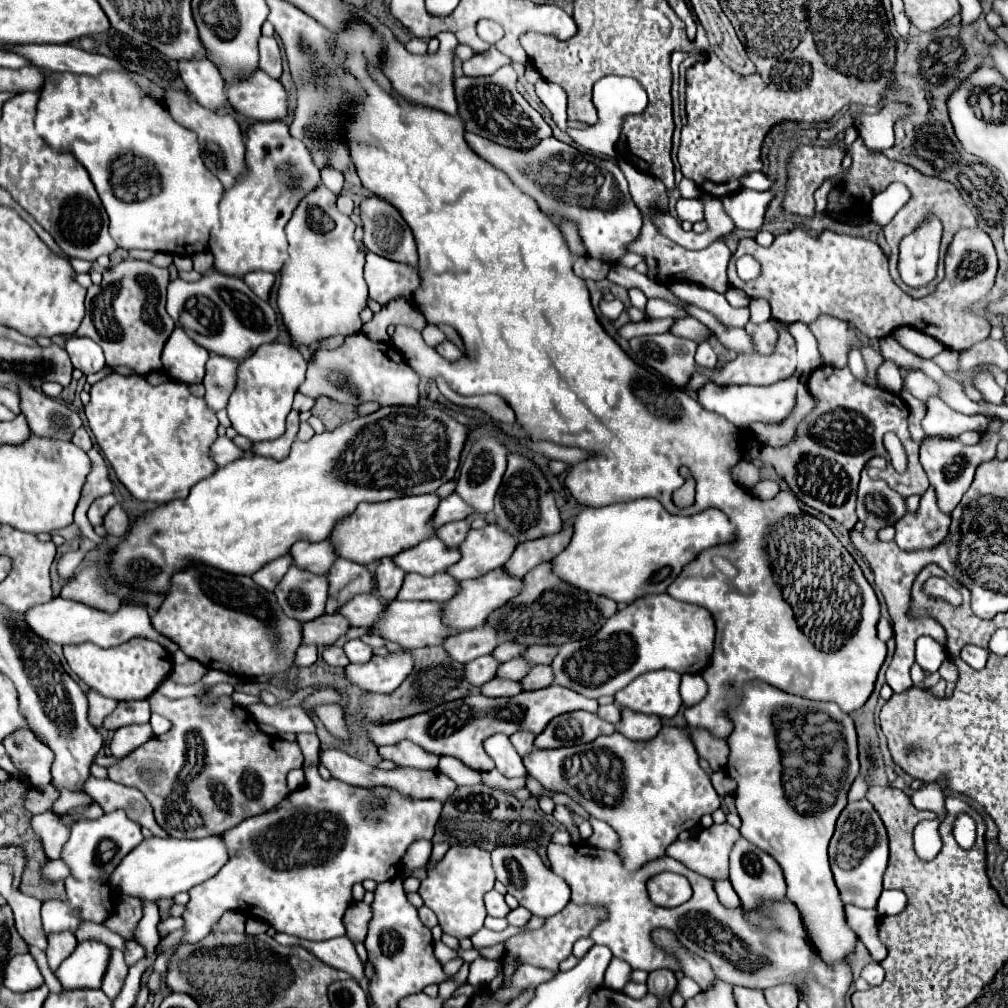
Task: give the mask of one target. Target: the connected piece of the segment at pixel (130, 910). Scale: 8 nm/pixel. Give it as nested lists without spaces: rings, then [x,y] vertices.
[[[125,896],[121,900],[121,910],[113,912],[109,920],[103,922],[103,926],[107,926],[109,930],[123,936],[125,940],[133,940],[133,932],[137,928],[137,924],[141,920],[141,900]]]

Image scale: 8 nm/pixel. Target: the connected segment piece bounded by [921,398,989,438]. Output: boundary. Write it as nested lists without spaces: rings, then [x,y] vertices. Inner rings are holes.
[[[927,400],[927,414],[921,422],[927,436],[951,436],[957,438],[967,430],[979,433],[987,430],[989,420],[984,415],[965,415],[950,409],[942,400]]]

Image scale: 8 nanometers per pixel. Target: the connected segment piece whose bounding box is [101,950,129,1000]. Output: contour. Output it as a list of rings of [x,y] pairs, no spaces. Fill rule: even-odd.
[[[113,950],[113,952],[111,952],[109,970],[107,970],[107,974],[105,974],[105,978],[103,978],[103,986],[101,986],[101,990],[103,990],[111,1000],[115,1000],[115,998],[119,996],[119,992],[121,992],[121,988],[123,988],[123,982],[125,982],[125,978],[127,978],[127,972],[129,972],[129,966],[127,966],[125,960],[123,960],[123,952]]]

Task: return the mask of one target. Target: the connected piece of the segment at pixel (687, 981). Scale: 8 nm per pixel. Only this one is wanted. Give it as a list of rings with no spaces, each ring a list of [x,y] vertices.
[[[687,976],[679,980],[677,990],[679,990],[679,994],[681,994],[685,1000],[687,1000],[687,998],[693,998],[693,996],[697,996],[697,994],[701,992],[699,984],[695,984],[695,980],[691,980],[691,978],[687,978]]]

